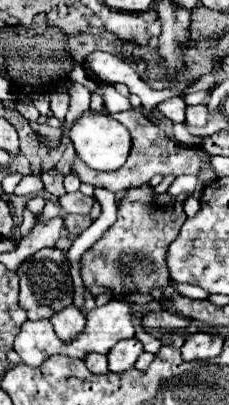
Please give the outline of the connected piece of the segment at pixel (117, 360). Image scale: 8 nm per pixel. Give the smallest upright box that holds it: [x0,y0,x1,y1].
[107,336,143,372]

